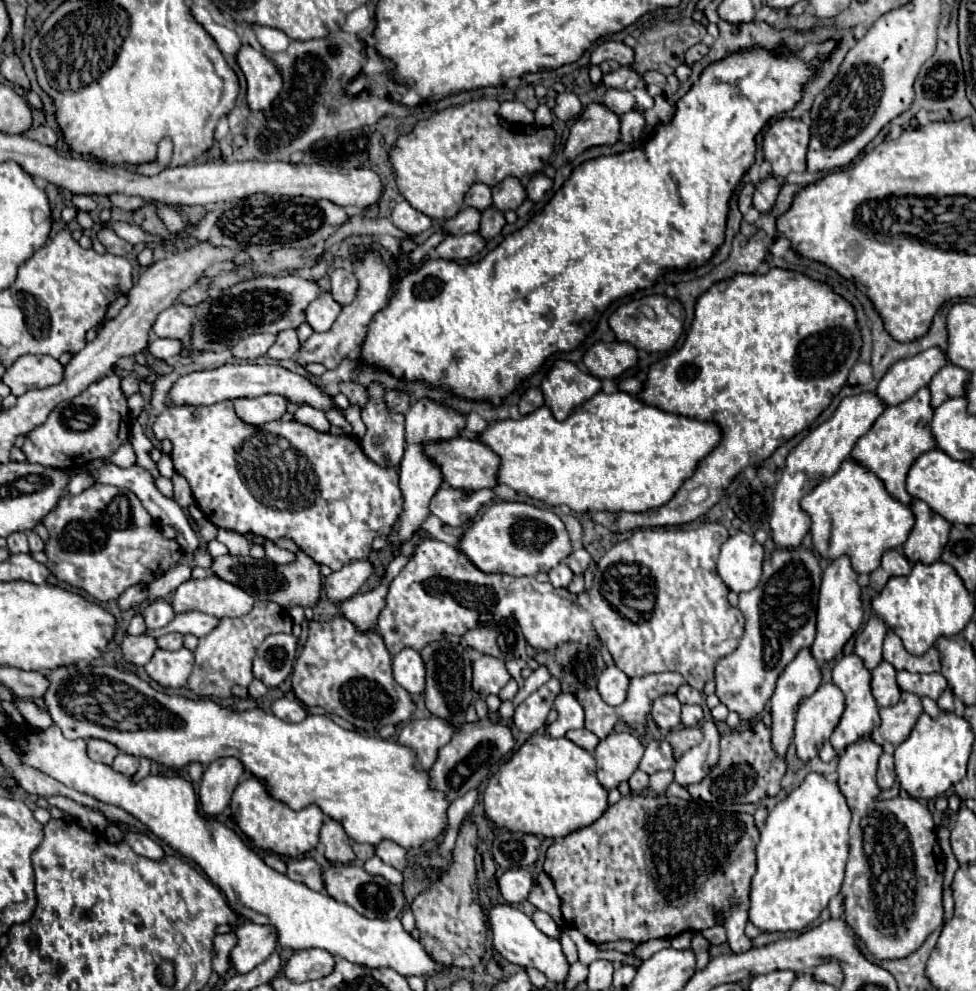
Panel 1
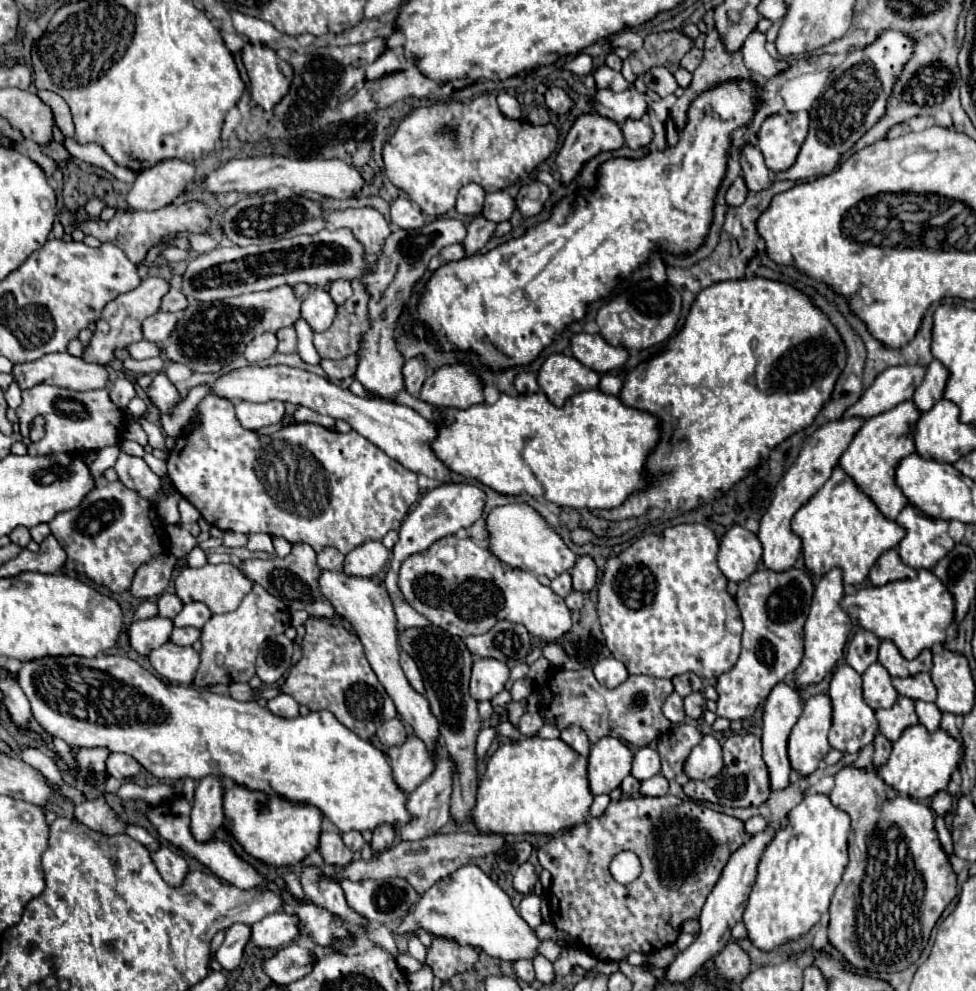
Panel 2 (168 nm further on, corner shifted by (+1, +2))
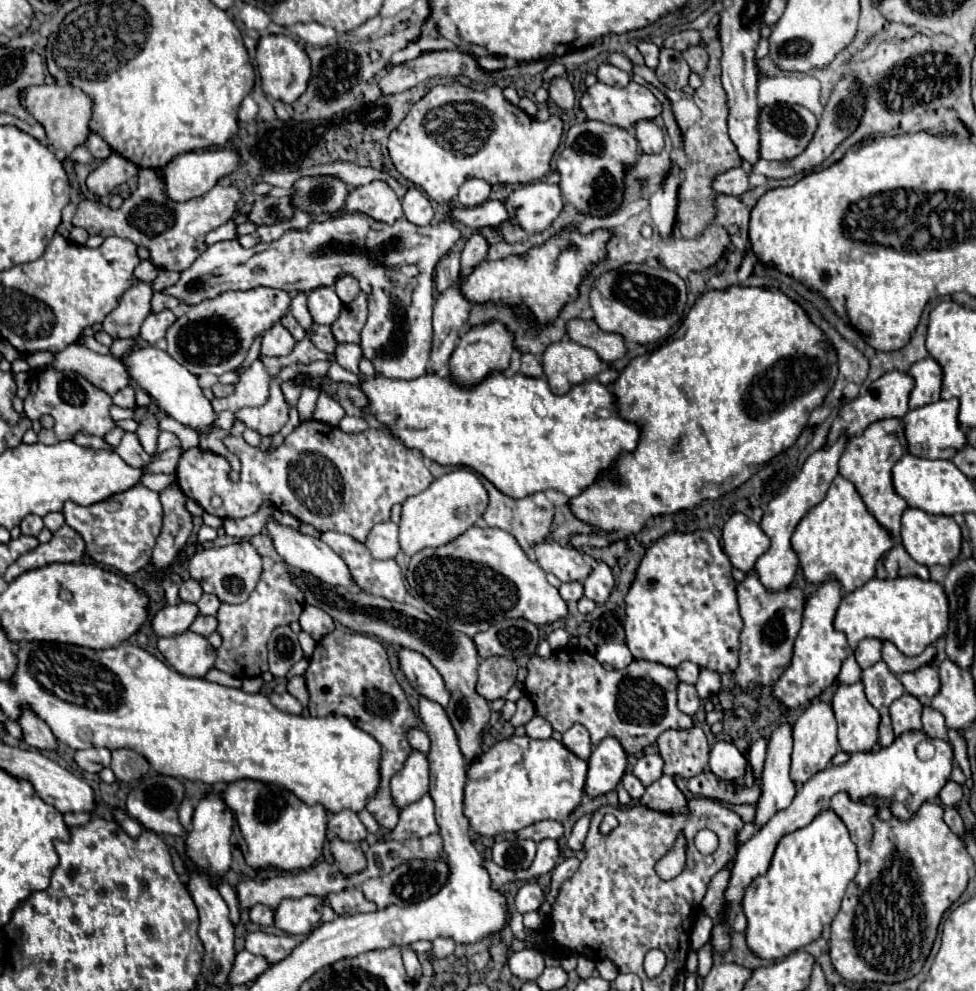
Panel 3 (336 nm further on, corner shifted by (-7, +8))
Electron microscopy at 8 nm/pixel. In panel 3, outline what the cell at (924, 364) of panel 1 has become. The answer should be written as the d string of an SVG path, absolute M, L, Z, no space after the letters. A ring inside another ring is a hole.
M893 370L893 372L883 374L881 378L877 378L877 380L871 384L871 388L867 390L867 394L865 394L863 398L857 396L855 400L847 402L847 404L839 410L837 418L835 418L833 424L831 424L829 440L833 440L833 436L841 436L841 432L845 432L845 434L851 438L851 436L855 436L855 434L861 434L871 422L877 422L877 420L883 420L883 418L891 418L891 416L899 416L899 418L905 416L905 414L909 412L909 394L911 394L913 386L915 386L915 380L913 380L913 376L907 374L907 372L897 372L897 370Z

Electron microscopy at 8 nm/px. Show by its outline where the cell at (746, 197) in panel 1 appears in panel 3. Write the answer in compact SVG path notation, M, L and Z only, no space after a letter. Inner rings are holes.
M731 168L729 172L721 174L715 178L713 188L719 194L727 194L727 196L741 196L745 192L749 192L753 186L747 180L747 170L745 168Z

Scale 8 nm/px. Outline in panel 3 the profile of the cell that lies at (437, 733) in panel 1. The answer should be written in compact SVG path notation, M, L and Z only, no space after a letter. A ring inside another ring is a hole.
M413 750L405 760L401 772L391 778L391 796L399 808L417 802L429 792L429 762L419 750Z

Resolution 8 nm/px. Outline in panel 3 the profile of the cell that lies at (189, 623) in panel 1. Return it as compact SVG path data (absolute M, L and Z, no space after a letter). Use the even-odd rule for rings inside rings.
M203 594L201 600L197 602L199 614L203 614L203 616L215 616L217 610L219 610L219 606L221 606L221 602L213 594Z

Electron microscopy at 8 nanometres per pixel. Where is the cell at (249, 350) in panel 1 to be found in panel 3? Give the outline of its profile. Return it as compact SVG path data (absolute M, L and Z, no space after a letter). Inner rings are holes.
M275 324L263 334L261 356L287 356L295 346L293 336L281 324Z

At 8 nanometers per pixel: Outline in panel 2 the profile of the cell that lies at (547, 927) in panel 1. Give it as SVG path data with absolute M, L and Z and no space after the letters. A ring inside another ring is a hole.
M527 894L523 896L517 912L519 916L531 926L531 928L537 928L541 924L541 912L539 912L539 904L541 904L541 898L537 894Z

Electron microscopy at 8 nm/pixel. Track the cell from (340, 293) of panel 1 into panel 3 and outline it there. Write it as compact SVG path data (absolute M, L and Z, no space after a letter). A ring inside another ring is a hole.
M343 276L335 282L335 292L343 304L349 304L359 294L359 282L353 276Z

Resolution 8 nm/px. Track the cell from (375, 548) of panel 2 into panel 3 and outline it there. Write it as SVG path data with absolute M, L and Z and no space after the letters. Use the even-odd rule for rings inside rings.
M393 522L377 524L369 532L365 546L369 548L371 556L377 560L389 560L395 558L399 552L399 542L397 542L397 526Z

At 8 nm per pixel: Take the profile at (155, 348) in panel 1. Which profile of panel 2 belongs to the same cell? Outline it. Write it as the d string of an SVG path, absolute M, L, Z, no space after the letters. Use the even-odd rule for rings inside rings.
M141 340L141 342L135 342L133 346L127 346L125 348L129 352L131 358L135 360L145 360L145 358L153 358L153 356L159 356L159 346L153 344L153 342L147 342L147 340Z

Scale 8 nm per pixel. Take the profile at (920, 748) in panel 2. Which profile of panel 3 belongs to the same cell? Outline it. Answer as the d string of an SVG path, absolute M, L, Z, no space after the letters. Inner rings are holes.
M923 730L905 732L899 738L895 738L895 742L889 748L881 748L877 752L853 752L847 764L829 766L823 772L815 774L811 780L807 780L799 788L791 806L787 806L785 810L779 810L767 824L763 824L759 828L757 834L753 834L737 850L737 856L735 856L733 868L731 868L731 878L729 878L729 884L725 888L725 896L723 896L725 922L729 922L731 910L743 902L743 896L745 896L745 890L749 888L749 884L757 876L763 876L769 870L777 842L785 834L807 826L817 816L817 812L821 812L829 806L829 800L831 800L833 794L845 790L845 792L849 792L849 796L853 796L853 800L863 800L863 802L873 802L873 804L887 804L891 808L893 816L897 816L901 820L907 820L909 816L913 816L913 812L917 812L921 802L927 802L927 800L935 798L939 794L939 790L945 786L945 782L951 778L953 746L947 740L935 738L933 740L933 744L937 748L935 756L931 760L919 760L917 754L915 754L915 744L919 740L925 740Z

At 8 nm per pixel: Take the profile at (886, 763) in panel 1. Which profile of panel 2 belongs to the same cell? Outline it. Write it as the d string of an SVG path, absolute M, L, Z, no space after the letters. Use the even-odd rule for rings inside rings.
M877 732L875 740L873 740L873 746L875 746L875 756L873 756L873 764L875 766L881 766L887 762L889 754L891 754L891 742L881 734Z

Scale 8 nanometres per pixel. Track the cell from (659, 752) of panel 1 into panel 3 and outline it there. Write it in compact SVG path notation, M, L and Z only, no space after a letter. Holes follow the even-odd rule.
M643 754L639 760L637 760L637 764L635 764L635 768L633 768L633 774L645 784L645 786L649 786L649 784L653 784L653 780L657 780L661 774L663 774L663 758L659 756L659 754Z

